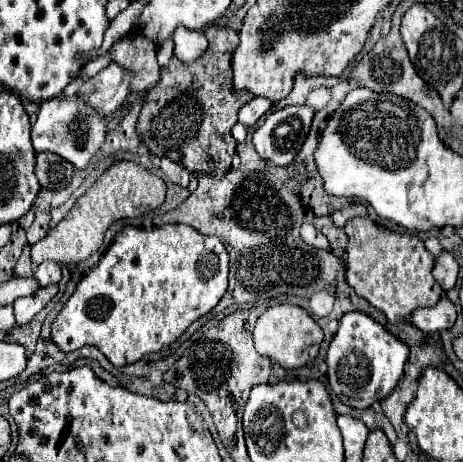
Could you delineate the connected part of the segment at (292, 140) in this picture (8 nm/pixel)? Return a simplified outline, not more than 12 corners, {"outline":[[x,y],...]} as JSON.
{"outline":[[315,109],[273,111],[253,133],[261,157],[289,165],[311,129]]}

